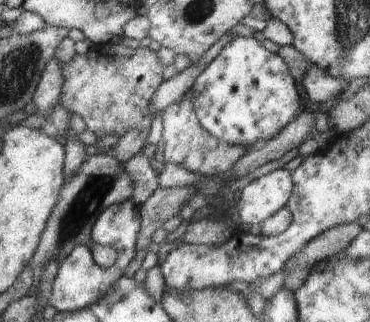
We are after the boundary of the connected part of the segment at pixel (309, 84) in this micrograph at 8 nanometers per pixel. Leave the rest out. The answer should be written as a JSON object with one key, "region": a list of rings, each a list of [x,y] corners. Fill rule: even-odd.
{"region":[[[310,64],[304,72],[302,83],[310,99],[321,103],[324,108],[339,93],[345,93],[348,82],[331,78],[317,65]]]}

